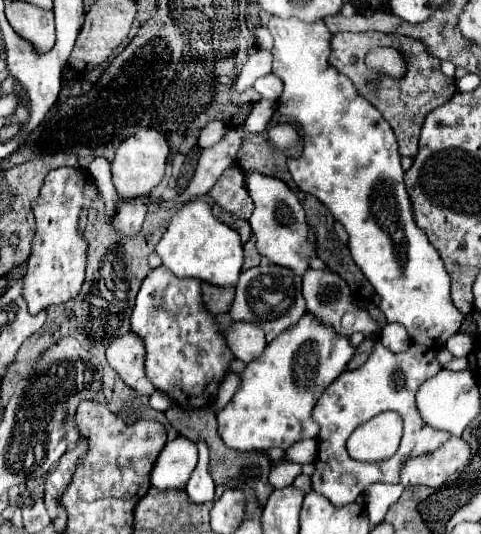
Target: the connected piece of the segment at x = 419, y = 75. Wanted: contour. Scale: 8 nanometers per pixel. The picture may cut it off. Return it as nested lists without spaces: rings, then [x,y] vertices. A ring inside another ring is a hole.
[[[376,31],[334,33],[332,41],[330,41],[328,61],[334,69],[344,73],[354,83],[358,93],[366,101],[370,101],[382,113],[382,117],[390,123],[390,127],[398,139],[398,151],[404,157],[416,155],[418,137],[420,137],[420,129],[422,129],[426,115],[430,111],[434,111],[436,107],[444,105],[454,93],[458,93],[456,81],[448,79],[440,71],[440,59],[428,55],[426,47],[420,41],[404,37],[404,35],[386,35],[386,33],[376,33]],[[376,47],[392,47],[392,49],[400,51],[404,61],[406,61],[406,67],[408,67],[406,75],[400,79],[392,79],[392,77],[370,71],[366,65],[366,55],[368,55],[368,51],[372,51]]]

